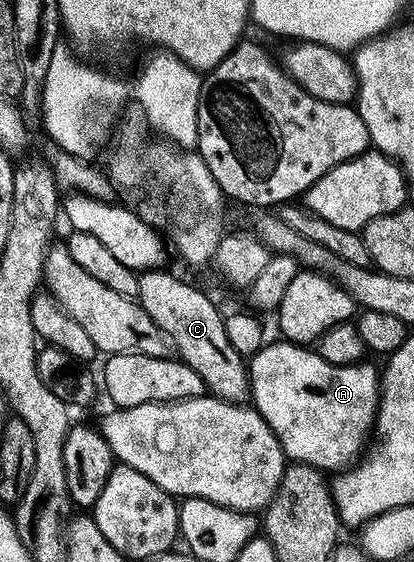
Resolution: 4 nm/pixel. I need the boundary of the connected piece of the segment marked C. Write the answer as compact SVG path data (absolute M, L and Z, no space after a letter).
M146 270L138 278L137 301L143 310L160 326L160 330L170 338L170 343L174 346L177 359L184 361L204 382L204 386L219 400L227 400L229 404L246 404L251 399L250 378L248 375L248 364L242 355L228 342L228 332L223 313L218 313L218 308L197 288L194 284L189 284L186 280L181 280L178 276L173 276L167 270Z

